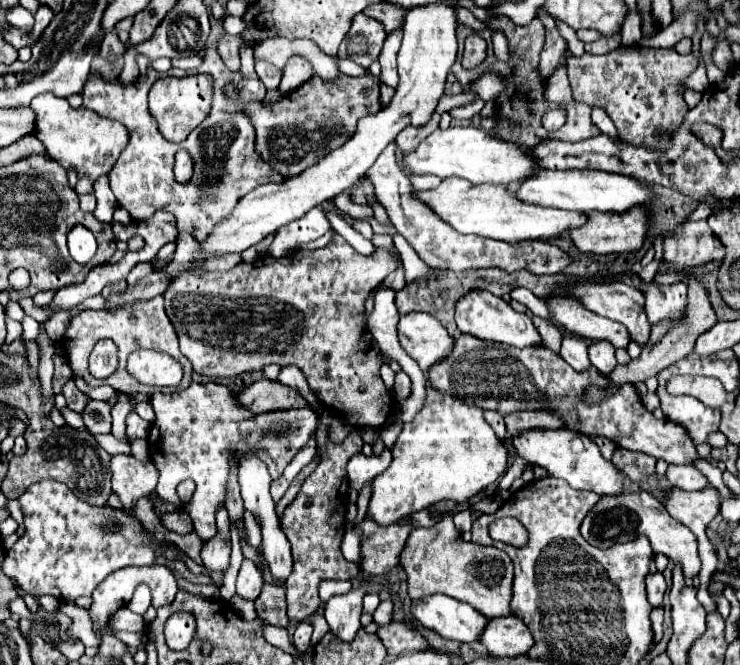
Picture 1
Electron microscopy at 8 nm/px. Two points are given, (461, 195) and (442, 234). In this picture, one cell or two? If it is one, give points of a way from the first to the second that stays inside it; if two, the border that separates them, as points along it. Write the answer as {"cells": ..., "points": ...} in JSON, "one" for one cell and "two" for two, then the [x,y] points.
{"cells":"two","points":[[414,190],[413,197],[415,199],[420,199],[425,205],[428,205],[439,219],[442,219],[459,233],[475,234],[509,243],[528,240]]}

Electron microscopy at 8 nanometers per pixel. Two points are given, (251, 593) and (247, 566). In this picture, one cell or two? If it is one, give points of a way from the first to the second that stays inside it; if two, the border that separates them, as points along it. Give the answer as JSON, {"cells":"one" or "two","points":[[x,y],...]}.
{"cells":"one","points":[[250,585]]}

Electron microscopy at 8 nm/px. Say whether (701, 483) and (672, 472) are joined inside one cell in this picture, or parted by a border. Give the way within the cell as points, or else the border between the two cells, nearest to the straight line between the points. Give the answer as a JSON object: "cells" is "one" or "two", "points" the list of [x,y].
{"cells":"one","points":[[686,477]]}

